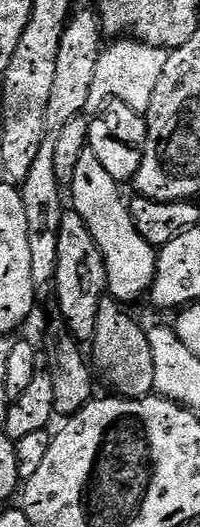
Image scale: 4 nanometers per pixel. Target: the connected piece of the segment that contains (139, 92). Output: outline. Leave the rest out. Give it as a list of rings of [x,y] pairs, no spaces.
[[[116,39],[101,52],[98,67],[94,67],[94,83],[90,83],[88,109],[99,111],[110,101],[126,103],[134,111],[147,114],[150,99],[154,99],[154,87],[166,67],[169,50],[159,49],[135,39]]]

